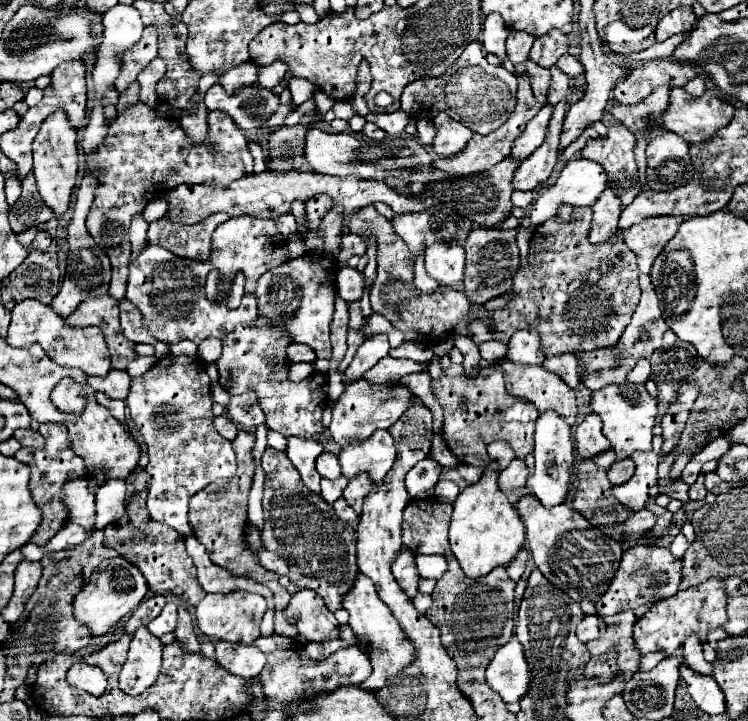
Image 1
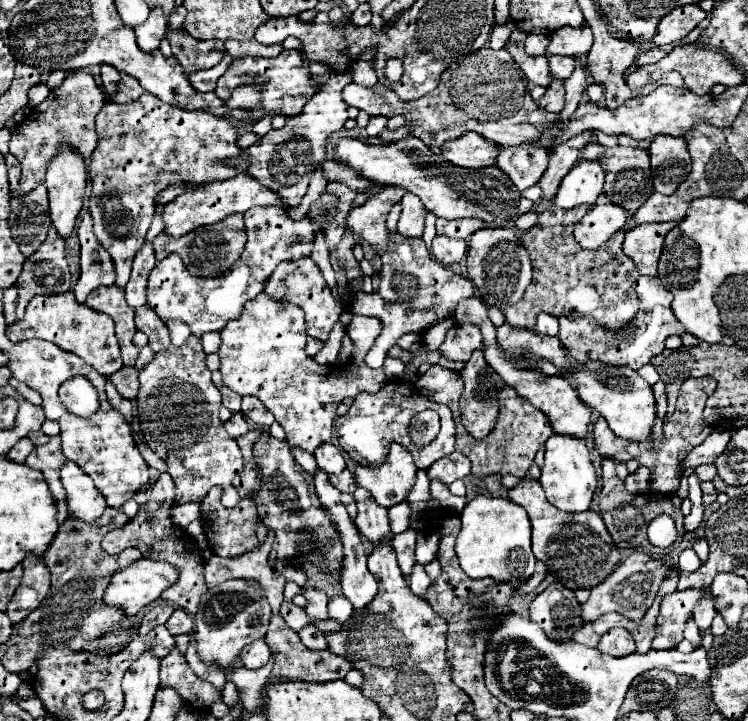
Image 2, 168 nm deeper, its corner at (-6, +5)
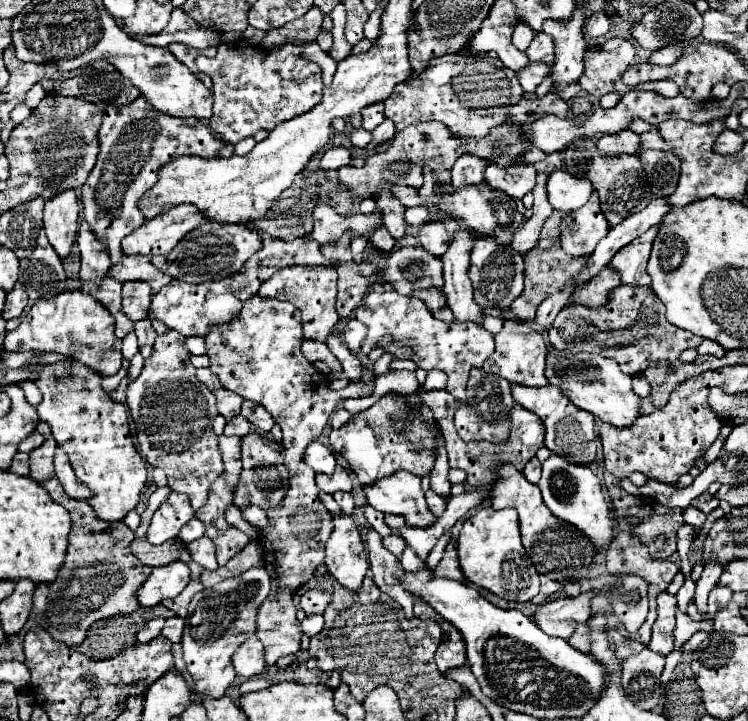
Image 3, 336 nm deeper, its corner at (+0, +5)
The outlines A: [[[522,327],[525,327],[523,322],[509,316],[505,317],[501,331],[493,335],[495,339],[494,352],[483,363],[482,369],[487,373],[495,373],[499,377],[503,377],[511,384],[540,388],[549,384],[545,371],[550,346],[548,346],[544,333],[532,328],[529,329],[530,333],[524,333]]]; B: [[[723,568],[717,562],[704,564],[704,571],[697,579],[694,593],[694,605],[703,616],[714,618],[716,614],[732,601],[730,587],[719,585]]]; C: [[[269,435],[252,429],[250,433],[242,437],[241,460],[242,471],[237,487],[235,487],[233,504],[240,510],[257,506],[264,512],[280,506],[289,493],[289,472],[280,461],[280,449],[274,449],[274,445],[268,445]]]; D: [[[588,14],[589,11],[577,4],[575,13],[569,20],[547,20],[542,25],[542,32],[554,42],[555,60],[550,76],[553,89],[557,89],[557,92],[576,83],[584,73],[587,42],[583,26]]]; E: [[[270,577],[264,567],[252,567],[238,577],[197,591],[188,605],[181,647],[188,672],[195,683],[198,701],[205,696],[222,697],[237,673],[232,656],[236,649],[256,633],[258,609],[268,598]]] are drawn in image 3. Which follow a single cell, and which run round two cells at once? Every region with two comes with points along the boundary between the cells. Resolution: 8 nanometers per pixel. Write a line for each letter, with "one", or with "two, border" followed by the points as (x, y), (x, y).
A: one
B: two, border (717, 584), (708, 594), (707, 615)
C: one
D: one
E: one

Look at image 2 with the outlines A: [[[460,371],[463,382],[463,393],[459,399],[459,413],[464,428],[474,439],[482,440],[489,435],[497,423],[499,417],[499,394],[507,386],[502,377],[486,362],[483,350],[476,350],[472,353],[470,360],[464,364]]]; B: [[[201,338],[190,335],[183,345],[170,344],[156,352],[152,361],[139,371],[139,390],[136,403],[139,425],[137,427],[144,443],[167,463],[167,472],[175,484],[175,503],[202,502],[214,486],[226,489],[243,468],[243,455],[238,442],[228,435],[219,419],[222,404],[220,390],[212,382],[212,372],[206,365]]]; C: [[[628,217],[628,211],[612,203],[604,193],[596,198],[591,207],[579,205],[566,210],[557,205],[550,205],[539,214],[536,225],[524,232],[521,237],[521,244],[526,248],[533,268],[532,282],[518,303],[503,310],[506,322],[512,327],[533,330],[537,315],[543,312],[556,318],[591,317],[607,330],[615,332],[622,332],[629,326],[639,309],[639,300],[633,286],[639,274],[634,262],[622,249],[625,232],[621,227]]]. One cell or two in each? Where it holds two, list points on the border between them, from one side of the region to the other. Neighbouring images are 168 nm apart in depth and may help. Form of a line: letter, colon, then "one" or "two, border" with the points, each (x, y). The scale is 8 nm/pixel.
A: one
B: one
C: two, border (588, 207), (573, 225), (573, 238), (581, 246), (595, 249), (618, 229), (620, 230)

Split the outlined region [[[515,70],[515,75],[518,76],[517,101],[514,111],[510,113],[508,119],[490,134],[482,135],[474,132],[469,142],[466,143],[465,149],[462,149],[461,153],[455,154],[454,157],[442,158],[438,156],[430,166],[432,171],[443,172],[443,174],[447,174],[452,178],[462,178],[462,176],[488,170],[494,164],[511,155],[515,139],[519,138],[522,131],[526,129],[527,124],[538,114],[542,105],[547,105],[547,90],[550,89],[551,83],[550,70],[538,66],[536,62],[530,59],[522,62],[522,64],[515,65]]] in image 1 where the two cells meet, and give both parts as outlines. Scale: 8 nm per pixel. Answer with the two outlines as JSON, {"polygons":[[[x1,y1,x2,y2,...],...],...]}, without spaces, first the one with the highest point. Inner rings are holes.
{"polygons":[[[532,60,515,65,515,75,530,78,531,90,539,105,547,105,547,90,550,89,551,72,549,69,538,66]],[[518,76,517,82,516,106,503,125,494,130,494,132,490,132,490,134,482,135,474,132,469,142,466,143,465,149,461,150,461,153,448,158,438,156,436,161,433,161,430,166,432,171,443,172,443,174,447,174,452,178,462,178,462,176,488,170,494,166,494,164,501,162,504,158,511,155,515,139,519,138,522,131,526,129,527,124,530,123,532,118,534,118,542,108,542,105,539,105,539,102,536,101,536,97,532,93,530,78,527,76]]]}

